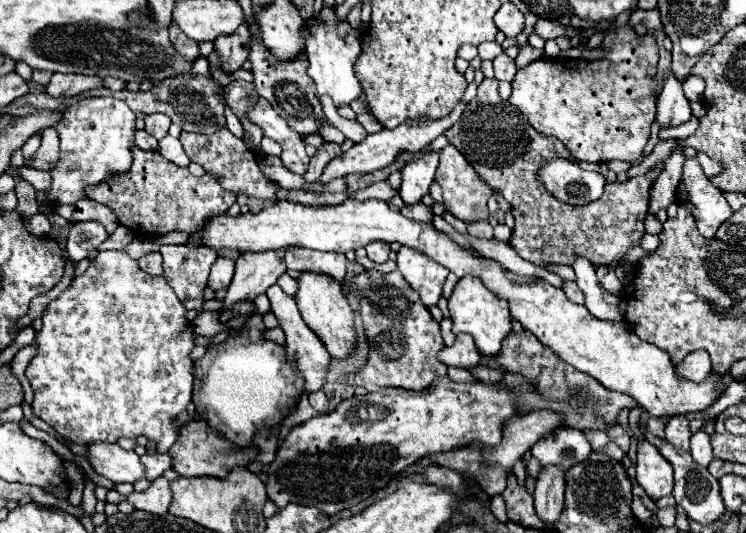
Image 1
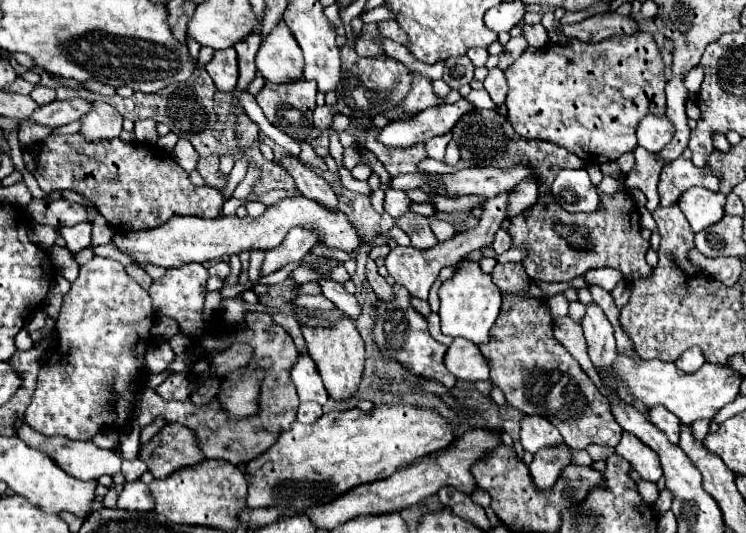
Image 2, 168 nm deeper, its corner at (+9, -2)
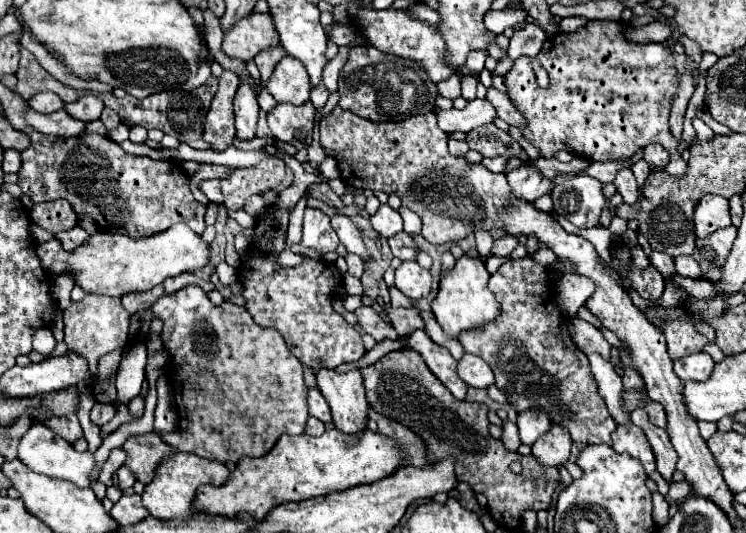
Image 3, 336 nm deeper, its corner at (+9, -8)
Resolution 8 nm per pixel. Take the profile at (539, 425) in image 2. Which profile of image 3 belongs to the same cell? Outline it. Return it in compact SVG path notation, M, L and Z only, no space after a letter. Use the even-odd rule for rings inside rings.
M529 408L527 412L521 412L517 416L517 426L519 426L521 442L531 446L539 436L543 436L551 428L551 420L547 412L543 414L539 408Z

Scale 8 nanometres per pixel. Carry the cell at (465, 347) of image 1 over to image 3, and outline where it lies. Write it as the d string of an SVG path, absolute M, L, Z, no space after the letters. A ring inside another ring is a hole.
M471 354L463 356L463 360L457 366L457 374L463 382L467 382L473 388L489 388L495 382L493 372L487 366L487 362L483 362L479 356L471 356Z

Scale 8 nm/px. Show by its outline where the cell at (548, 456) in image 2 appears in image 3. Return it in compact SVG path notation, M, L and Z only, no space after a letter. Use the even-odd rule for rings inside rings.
M551 424L551 430L533 444L533 456L545 464L559 468L571 454L571 436L561 424Z

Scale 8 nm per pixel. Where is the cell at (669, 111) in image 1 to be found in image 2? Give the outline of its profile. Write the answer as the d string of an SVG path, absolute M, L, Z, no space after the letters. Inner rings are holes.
M647 114L637 126L637 140L645 150L659 152L673 138L673 132L675 128L671 126L671 120L667 116Z

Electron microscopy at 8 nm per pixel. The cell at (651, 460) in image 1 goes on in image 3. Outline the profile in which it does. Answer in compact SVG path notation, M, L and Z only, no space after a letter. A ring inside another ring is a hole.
M619 424L617 430L611 434L611 440L617 452L629 452L633 458L637 458L647 474L655 470L655 456L639 426L629 424L627 428L623 428L623 424Z

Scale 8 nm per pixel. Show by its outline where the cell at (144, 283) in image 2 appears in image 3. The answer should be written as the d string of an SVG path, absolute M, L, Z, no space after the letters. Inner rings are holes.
M155 286L147 292L133 292L133 294L125 294L121 298L121 304L123 308L127 308L127 312L135 314L135 312L141 312L141 310L147 310L151 304L155 304L153 300L157 300L159 296L163 296L163 288L161 286Z

